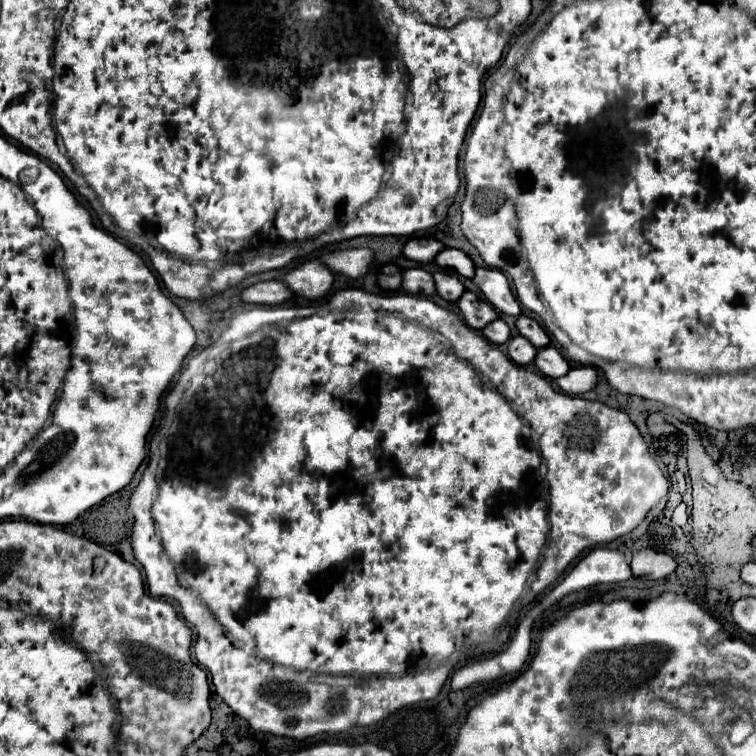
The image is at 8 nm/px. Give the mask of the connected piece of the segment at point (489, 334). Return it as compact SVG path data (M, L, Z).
M495 319L493 323L485 325L485 327L481 329L481 333L483 333L491 343L495 343L495 345L509 341L509 327L507 327L507 323L505 323L503 319Z

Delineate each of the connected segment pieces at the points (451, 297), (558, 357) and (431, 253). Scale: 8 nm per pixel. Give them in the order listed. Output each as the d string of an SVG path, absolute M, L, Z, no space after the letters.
M437 271L437 273L433 273L433 279L435 279L437 295L443 297L445 301L457 301L459 295L463 295L463 291L465 291L463 283L461 283L459 277L455 277L455 275Z
M547 345L547 347L541 347L535 355L535 365L541 373L545 373L547 377L561 377L569 371L569 363L565 361L565 357L561 355L561 351L553 345Z
M415 237L409 239L403 247L403 255L415 263L431 263L443 245L433 237Z

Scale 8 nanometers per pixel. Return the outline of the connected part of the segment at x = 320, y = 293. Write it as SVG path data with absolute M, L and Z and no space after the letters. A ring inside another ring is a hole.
M317 259L305 261L281 277L287 287L307 299L325 297L333 285L333 273Z

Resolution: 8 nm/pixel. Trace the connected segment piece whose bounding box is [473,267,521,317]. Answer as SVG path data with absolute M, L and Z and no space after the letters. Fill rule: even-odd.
M477 267L473 283L481 289L485 301L489 305L493 305L493 309L497 313L501 313L501 315L505 313L505 315L513 315L513 317L521 315L521 307L519 307L515 295L511 293L507 277L501 271L491 269L491 267Z

